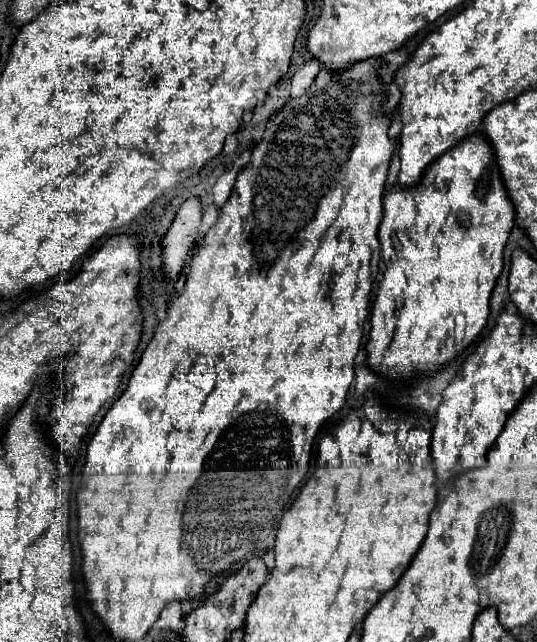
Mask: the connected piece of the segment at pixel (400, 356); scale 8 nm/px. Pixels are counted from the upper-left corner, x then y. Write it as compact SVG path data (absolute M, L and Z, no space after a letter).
M475 133L467 139L463 139L459 145L437 157L431 165L427 165L421 181L413 187L401 187L393 185L383 199L383 221L379 225L379 243L381 243L381 257L385 261L385 273L377 289L377 299L373 303L371 311L371 335L367 343L367 363L371 369L387 379L413 379L415 375L429 375L437 373L443 365L447 365L455 355L459 355L467 345L473 343L473 339L483 331L487 317L489 317L489 297L497 283L497 277L503 269L503 247L507 243L507 237L515 225L515 207L511 205L511 199L507 197L499 167L495 165L495 153L491 153L491 147L487 141L483 141L483 133Z

